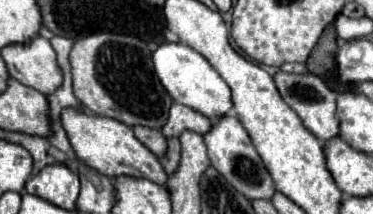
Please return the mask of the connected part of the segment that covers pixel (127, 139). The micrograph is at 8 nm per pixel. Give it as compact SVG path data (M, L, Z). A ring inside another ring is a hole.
M72 108L62 112L62 124L76 156L90 168L112 180L118 178L118 174L130 174L132 178L150 178L150 182L158 182L158 186L166 188L168 174L162 170L162 164L142 142L138 142L138 138L134 138L132 128L128 128L126 124L102 116L94 118L84 110L78 112Z

